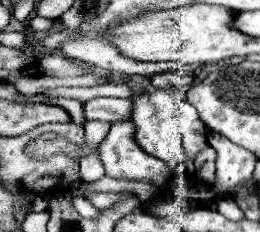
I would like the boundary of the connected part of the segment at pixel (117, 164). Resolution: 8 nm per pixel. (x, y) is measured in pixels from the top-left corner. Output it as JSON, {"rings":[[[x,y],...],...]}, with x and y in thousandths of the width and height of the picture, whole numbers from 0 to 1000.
{"rings":[[[492,517],[492,526],[469,526],[469,534],[431,534],[415,586],[385,612],[377,672],[392,690],[408,759],[477,767],[477,776],[538,776],[538,784],[569,784],[585,802],[623,810],[662,750],[654,716],[638,698],[546,655],[546,638],[515,612],[508,586],[515,586],[515,534],[508,534],[508,517]]]}

